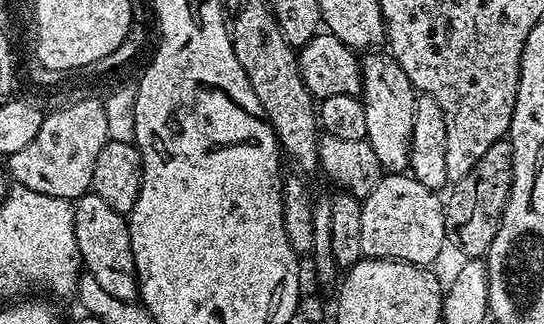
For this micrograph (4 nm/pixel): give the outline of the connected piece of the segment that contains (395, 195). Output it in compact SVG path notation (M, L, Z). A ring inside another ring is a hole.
M387 173L379 180L367 198L362 200L361 249L368 259L399 259L402 263L431 265L443 251L443 242L448 242L445 203L438 199L432 188L421 185L410 173Z

